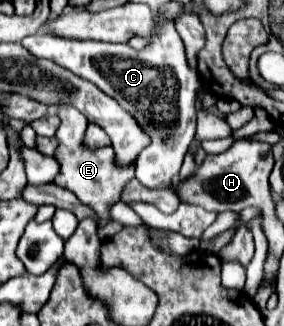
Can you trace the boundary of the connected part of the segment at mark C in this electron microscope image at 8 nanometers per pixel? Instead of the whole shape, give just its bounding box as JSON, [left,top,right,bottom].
[20,26,200,188]

